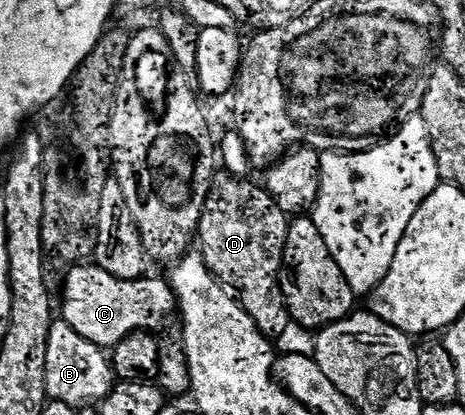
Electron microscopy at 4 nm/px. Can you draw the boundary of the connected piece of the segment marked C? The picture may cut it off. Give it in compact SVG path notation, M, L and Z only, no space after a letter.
M96 263L74 265L66 273L69 274L65 277L65 290L61 293L60 316L71 327L75 327L75 331L79 331L83 339L100 345L106 351L112 350L114 345L118 345L132 333L160 330L178 308L177 296L174 295L172 286L168 280L162 278L161 281L157 277L151 278L152 276L139 281L121 281L115 275L103 271Z

